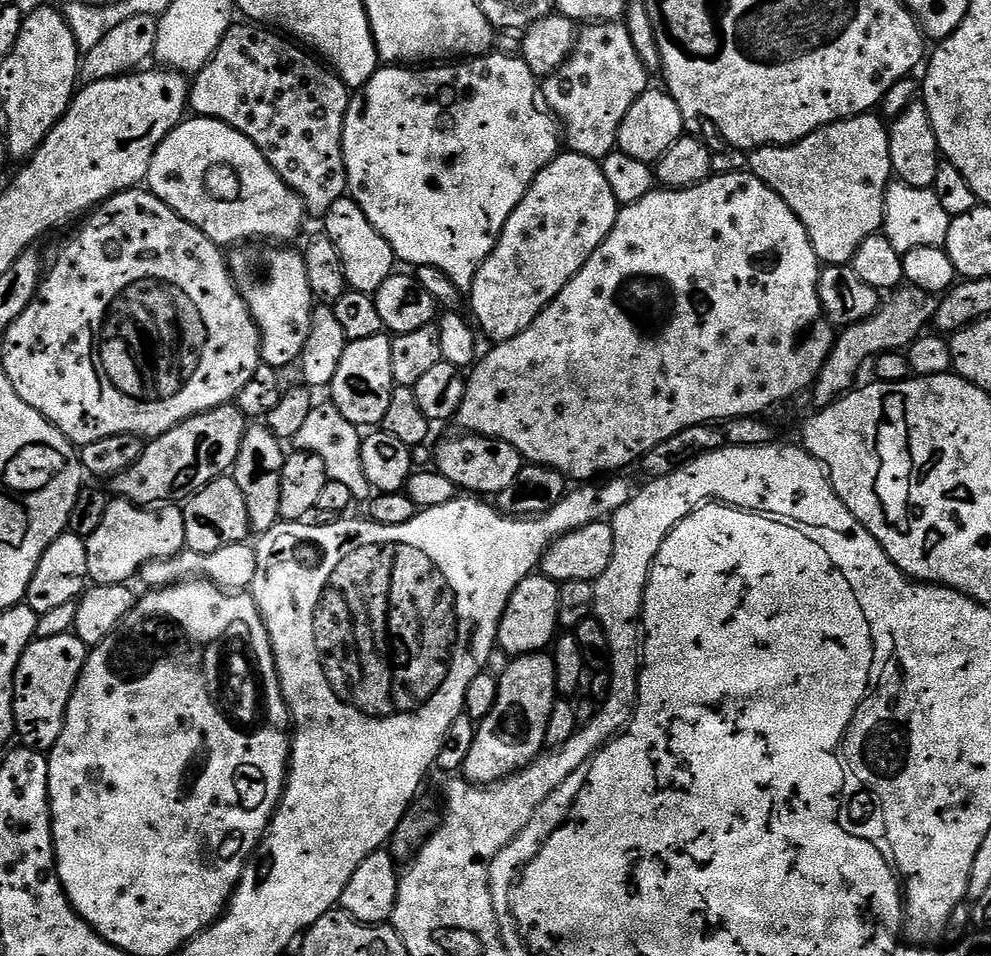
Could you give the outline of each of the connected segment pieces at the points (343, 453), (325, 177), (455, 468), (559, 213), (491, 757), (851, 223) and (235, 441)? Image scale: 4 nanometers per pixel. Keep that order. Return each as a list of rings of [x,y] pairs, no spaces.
[[[325,402],[325,404],[313,405],[302,430],[298,430],[294,444],[299,451],[309,452],[322,458],[322,462],[326,462],[328,478],[334,482],[342,482],[342,486],[347,486],[353,501],[367,502],[372,499],[374,489],[366,478],[366,470],[362,470],[361,439],[361,429],[346,418],[342,418],[342,414],[337,410],[335,404]]]
[[[236,22],[229,27],[212,60],[201,72],[195,73],[190,84],[191,111],[196,116],[210,116],[213,120],[220,120],[246,134],[246,138],[258,146],[282,182],[286,182],[286,186],[298,194],[304,203],[305,213],[309,217],[323,218],[330,206],[345,199],[348,192],[342,134],[350,89],[315,55],[309,54],[291,39],[252,22],[240,23],[244,24]]]
[[[459,434],[453,440],[444,440],[434,448],[434,468],[442,473],[457,489],[468,494],[483,494],[485,497],[495,497],[497,492],[506,490],[514,478],[518,478],[526,461],[510,442],[493,440],[490,436],[475,434]]]
[[[571,150],[561,151],[534,178],[528,187],[528,193],[518,202],[514,214],[501,230],[498,242],[486,262],[474,278],[470,295],[472,295],[472,312],[476,315],[475,327],[492,339],[492,342],[509,340],[522,330],[526,330],[538,318],[538,314],[548,303],[571,282],[586,266],[590,254],[614,230],[616,216],[621,205],[617,204],[610,185],[606,183],[606,174],[601,161],[591,160]]]
[[[551,655],[517,656],[498,680],[498,698],[494,710],[475,725],[476,737],[464,756],[463,779],[487,786],[514,775],[545,751],[546,722],[558,699],[556,675]]]
[[[876,114],[851,116],[849,120],[839,120],[833,124],[822,126],[818,130],[810,133],[806,138],[802,138],[793,144],[768,144],[765,148],[753,148],[748,152],[747,171],[758,177],[766,186],[770,186],[770,190],[774,190],[774,194],[778,194],[778,198],[782,198],[782,202],[786,202],[786,206],[790,206],[792,213],[800,219],[800,227],[806,230],[810,242],[814,246],[814,254],[820,259],[821,265],[851,265],[858,246],[860,246],[866,238],[877,235],[884,227],[884,199],[888,193],[888,186],[893,179],[894,173],[892,171],[892,163],[890,162],[890,142],[888,141],[889,125],[887,123],[883,124],[883,122],[885,123],[885,121]]]
[[[235,403],[191,416],[166,434],[149,439],[144,445],[142,458],[138,458],[134,466],[111,477],[111,495],[141,506],[187,501],[188,497],[201,492],[209,482],[235,465],[245,431],[246,418]]]

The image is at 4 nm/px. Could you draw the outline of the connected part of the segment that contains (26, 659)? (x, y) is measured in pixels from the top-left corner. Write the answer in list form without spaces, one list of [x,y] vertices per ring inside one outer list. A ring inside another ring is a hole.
[[[75,634],[35,639],[18,662],[12,691],[12,713],[16,736],[23,747],[51,752],[62,734],[66,710],[74,694],[74,686],[84,672],[90,649]]]

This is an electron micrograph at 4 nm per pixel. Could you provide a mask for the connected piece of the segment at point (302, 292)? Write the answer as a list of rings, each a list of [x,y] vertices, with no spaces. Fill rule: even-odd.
[[[245,242],[227,253],[228,273],[232,276],[238,294],[246,302],[252,320],[260,332],[260,359],[271,368],[281,368],[299,361],[306,346],[306,338],[312,325],[314,301],[306,282],[304,258],[299,251],[291,252],[288,246],[273,246],[268,242]]]

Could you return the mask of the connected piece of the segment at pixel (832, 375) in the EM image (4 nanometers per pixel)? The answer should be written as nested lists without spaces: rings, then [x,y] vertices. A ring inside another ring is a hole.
[[[911,286],[901,287],[893,291],[892,296],[883,301],[876,313],[868,316],[861,324],[849,324],[844,332],[835,337],[832,351],[820,368],[820,374],[814,381],[817,405],[827,406],[833,400],[845,395],[853,387],[852,375],[860,368],[860,363],[871,361],[882,352],[895,352],[907,349],[908,345],[925,331],[924,323],[929,323],[930,308],[925,293]]]

